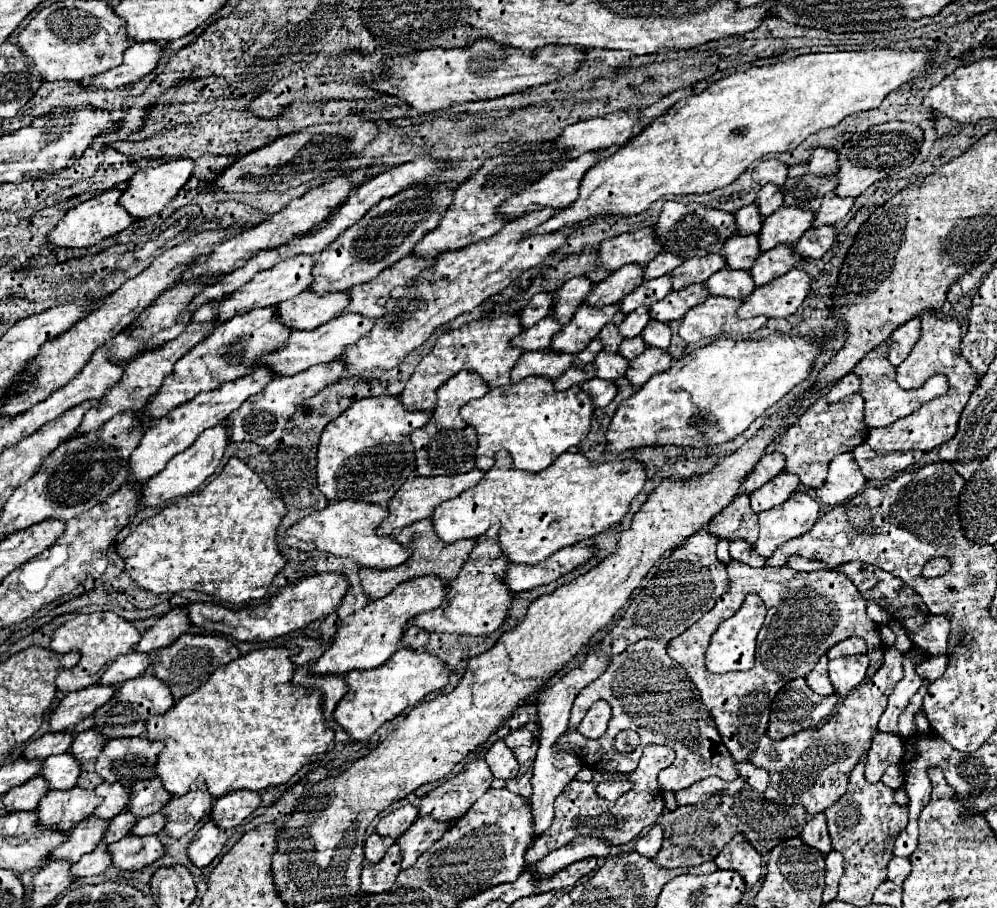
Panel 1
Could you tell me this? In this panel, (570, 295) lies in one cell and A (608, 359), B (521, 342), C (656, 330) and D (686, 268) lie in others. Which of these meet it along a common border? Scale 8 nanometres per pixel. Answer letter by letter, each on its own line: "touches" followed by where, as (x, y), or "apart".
A: apart
B: touches (557, 321)
C: apart
D: apart

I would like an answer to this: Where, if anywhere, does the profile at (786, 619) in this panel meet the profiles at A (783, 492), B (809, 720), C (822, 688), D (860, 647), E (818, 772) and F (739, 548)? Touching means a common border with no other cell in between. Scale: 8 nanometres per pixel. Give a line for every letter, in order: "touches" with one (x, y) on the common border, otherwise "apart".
A: apart
B: touches (774, 698)
C: touches (815, 665)
D: touches (846, 639)
E: touches (757, 746)
F: touches (747, 565)

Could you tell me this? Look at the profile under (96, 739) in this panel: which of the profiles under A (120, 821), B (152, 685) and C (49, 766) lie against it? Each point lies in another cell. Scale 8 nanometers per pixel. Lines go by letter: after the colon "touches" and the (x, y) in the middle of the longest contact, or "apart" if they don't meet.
A: apart
B: touches (101, 733)
C: touches (75, 757)

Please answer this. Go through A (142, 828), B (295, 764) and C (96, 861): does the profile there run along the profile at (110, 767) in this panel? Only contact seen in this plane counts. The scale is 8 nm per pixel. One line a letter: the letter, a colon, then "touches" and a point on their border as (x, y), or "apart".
A: apart
B: touches (159, 753)
C: apart

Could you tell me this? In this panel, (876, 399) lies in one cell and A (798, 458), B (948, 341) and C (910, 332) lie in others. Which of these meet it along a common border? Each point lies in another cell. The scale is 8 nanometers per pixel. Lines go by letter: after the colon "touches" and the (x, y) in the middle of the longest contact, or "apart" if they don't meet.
A: touches (863, 409)
B: touches (912, 389)
C: touches (887, 355)

